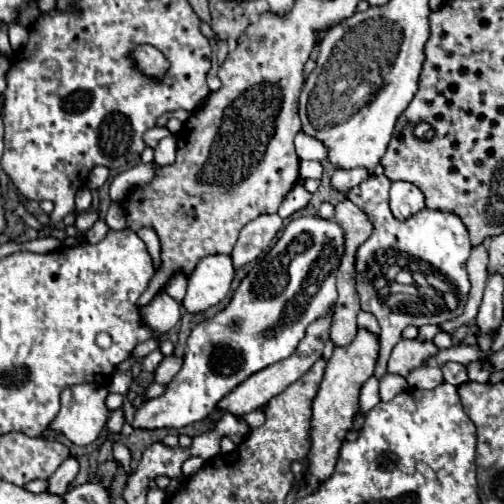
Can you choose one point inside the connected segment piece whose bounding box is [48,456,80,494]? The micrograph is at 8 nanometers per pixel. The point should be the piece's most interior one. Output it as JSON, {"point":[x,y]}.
{"point":[68,469]}

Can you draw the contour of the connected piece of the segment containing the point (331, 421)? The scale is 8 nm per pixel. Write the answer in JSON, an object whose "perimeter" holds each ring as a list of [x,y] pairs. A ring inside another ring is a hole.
{"perimeter":[[[360,328],[356,338],[348,346],[338,346],[328,360],[324,380],[312,404],[312,448],[308,452],[308,474],[306,474],[306,490],[312,492],[322,480],[330,478],[336,468],[336,458],[340,456],[340,446],[346,440],[346,434],[352,430],[354,418],[360,410],[360,390],[362,384],[372,378],[376,358],[378,358],[380,342],[378,336],[366,328]]]}

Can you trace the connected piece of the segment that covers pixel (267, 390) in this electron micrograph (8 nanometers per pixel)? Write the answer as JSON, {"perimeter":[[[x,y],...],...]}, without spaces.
{"perimeter":[[[330,310],[324,318],[318,318],[316,322],[312,322],[312,324],[306,328],[306,336],[300,340],[300,344],[298,344],[298,348],[292,352],[292,356],[288,356],[284,362],[274,362],[272,366],[266,366],[264,370],[260,370],[260,374],[252,374],[252,378],[244,380],[240,386],[236,386],[236,390],[232,390],[232,392],[218,404],[218,408],[228,410],[228,412],[238,414],[238,416],[244,416],[244,414],[256,410],[258,406],[266,404],[272,396],[280,394],[286,386],[290,386],[290,384],[296,382],[302,374],[306,374],[306,372],[310,370],[310,366],[322,356],[324,344],[326,344],[326,340],[328,340],[330,324],[332,324],[332,310]]]}

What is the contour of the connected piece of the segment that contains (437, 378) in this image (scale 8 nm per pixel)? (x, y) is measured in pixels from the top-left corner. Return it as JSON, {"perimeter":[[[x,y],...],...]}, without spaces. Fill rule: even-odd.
{"perimeter":[[[424,366],[424,368],[416,368],[408,374],[408,386],[412,390],[432,390],[436,386],[440,386],[444,382],[442,378],[442,370],[438,366]]]}

